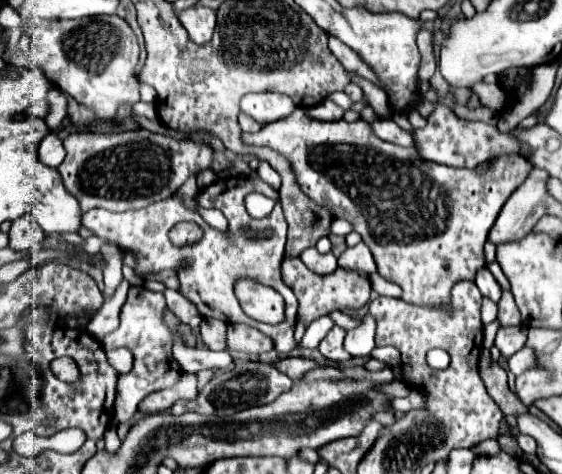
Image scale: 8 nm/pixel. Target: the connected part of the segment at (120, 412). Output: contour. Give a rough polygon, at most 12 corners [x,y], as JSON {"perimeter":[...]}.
{"perimeter":[[140,287],[126,299],[104,349],[126,347],[114,421],[184,373],[172,357],[164,295]]}

